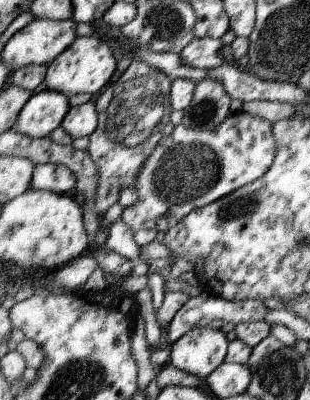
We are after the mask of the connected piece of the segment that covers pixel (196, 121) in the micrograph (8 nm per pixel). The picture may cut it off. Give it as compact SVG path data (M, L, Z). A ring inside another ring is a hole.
M202 79L196 83L191 103L184 109L182 124L191 129L215 129L227 116L231 97L225 86L215 79Z

